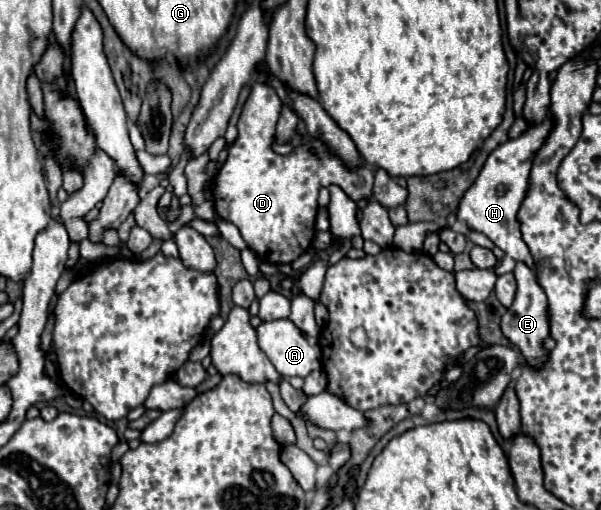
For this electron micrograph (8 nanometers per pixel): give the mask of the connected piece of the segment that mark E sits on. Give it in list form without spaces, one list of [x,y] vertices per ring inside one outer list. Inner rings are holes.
[[[518,263],[514,269],[516,275],[516,299],[512,301],[512,307],[506,309],[506,313],[500,319],[500,329],[504,333],[504,337],[510,339],[510,343],[514,343],[526,357],[526,363],[532,367],[540,367],[548,355],[548,351],[542,347],[542,341],[548,337],[548,303],[546,303],[546,295],[542,291],[542,287],[536,281],[536,275],[530,267],[526,267],[524,263]]]

